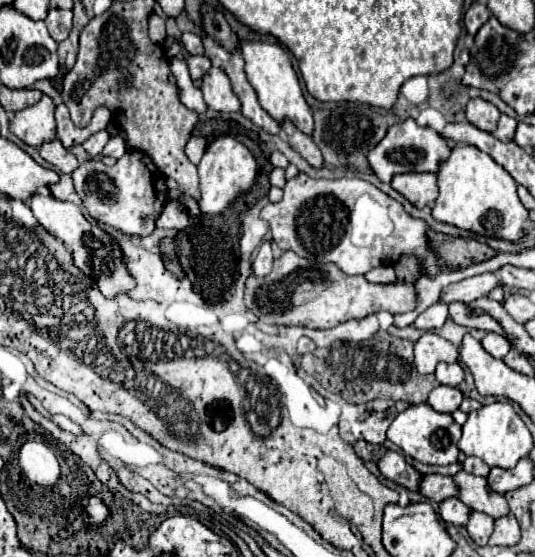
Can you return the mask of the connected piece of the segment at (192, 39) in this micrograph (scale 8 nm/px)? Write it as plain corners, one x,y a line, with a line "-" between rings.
183,32
181,34
181,42
183,46
187,48
189,54
203,54
203,44
201,44
201,38
193,32

